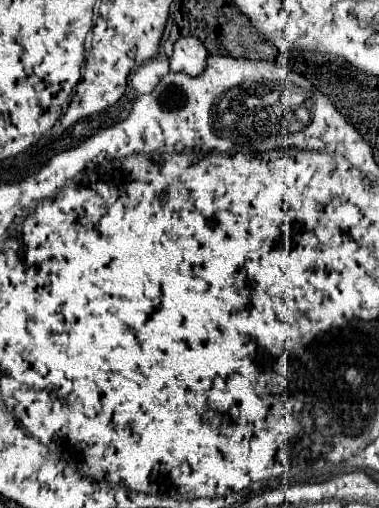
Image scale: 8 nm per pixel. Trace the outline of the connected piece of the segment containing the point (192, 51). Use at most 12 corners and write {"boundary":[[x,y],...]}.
{"boundary":[[196,37],[174,43],[170,71],[196,77],[208,51]]}

